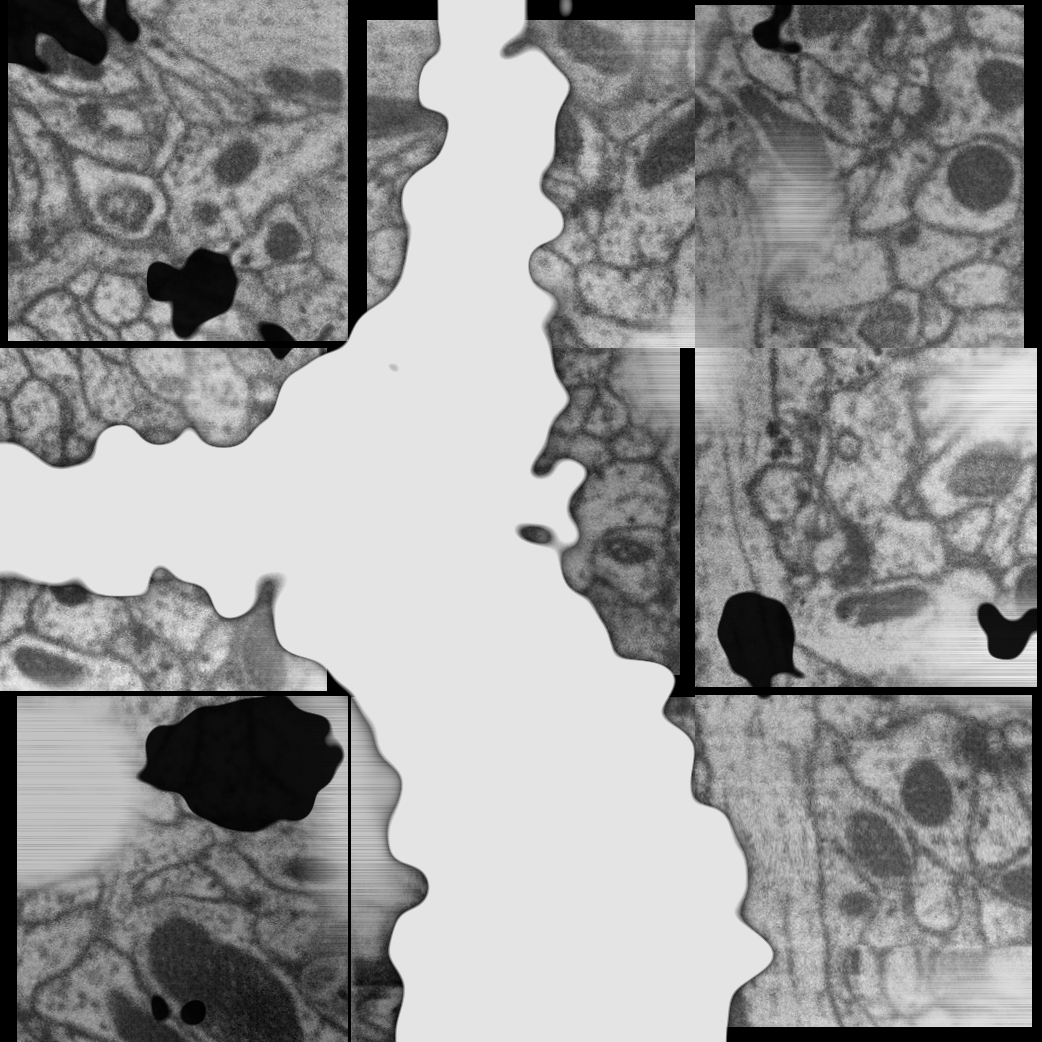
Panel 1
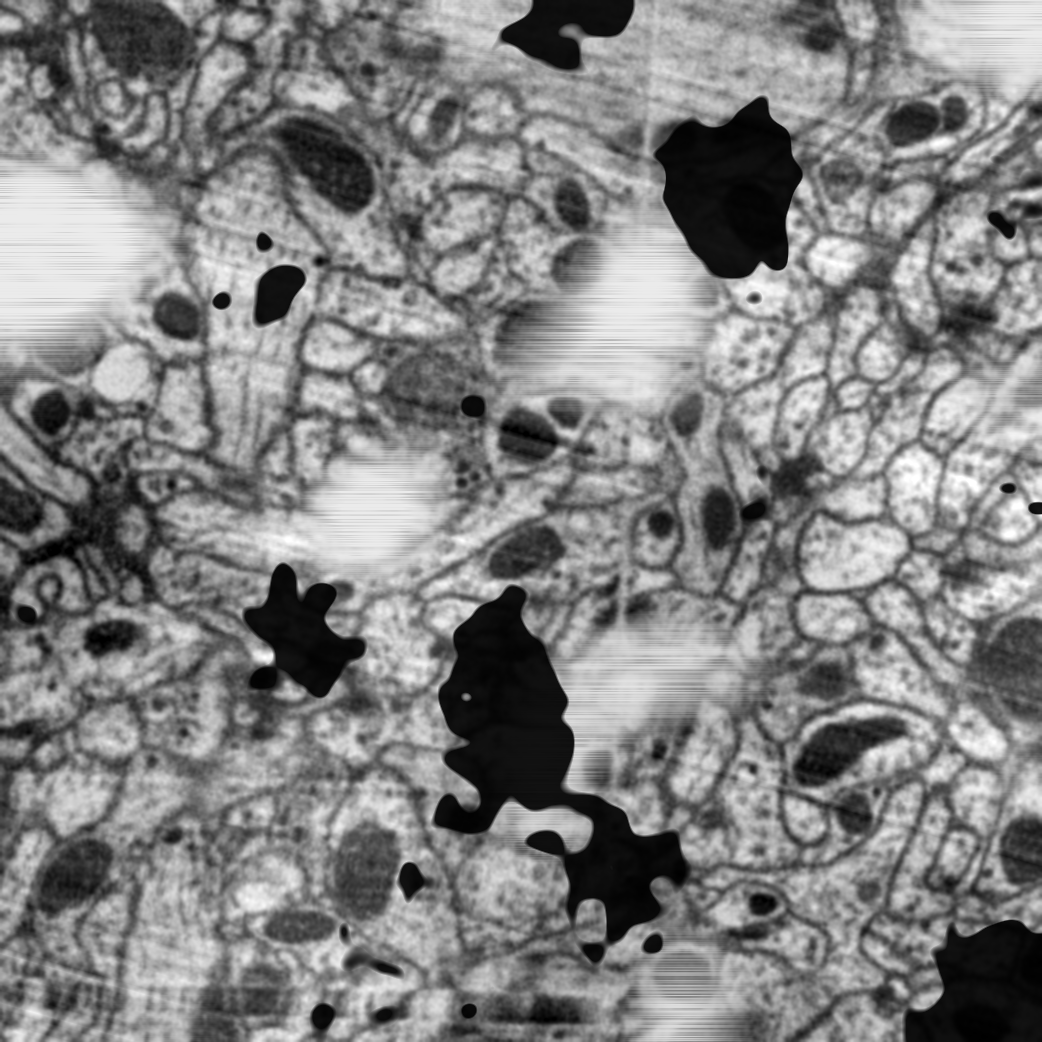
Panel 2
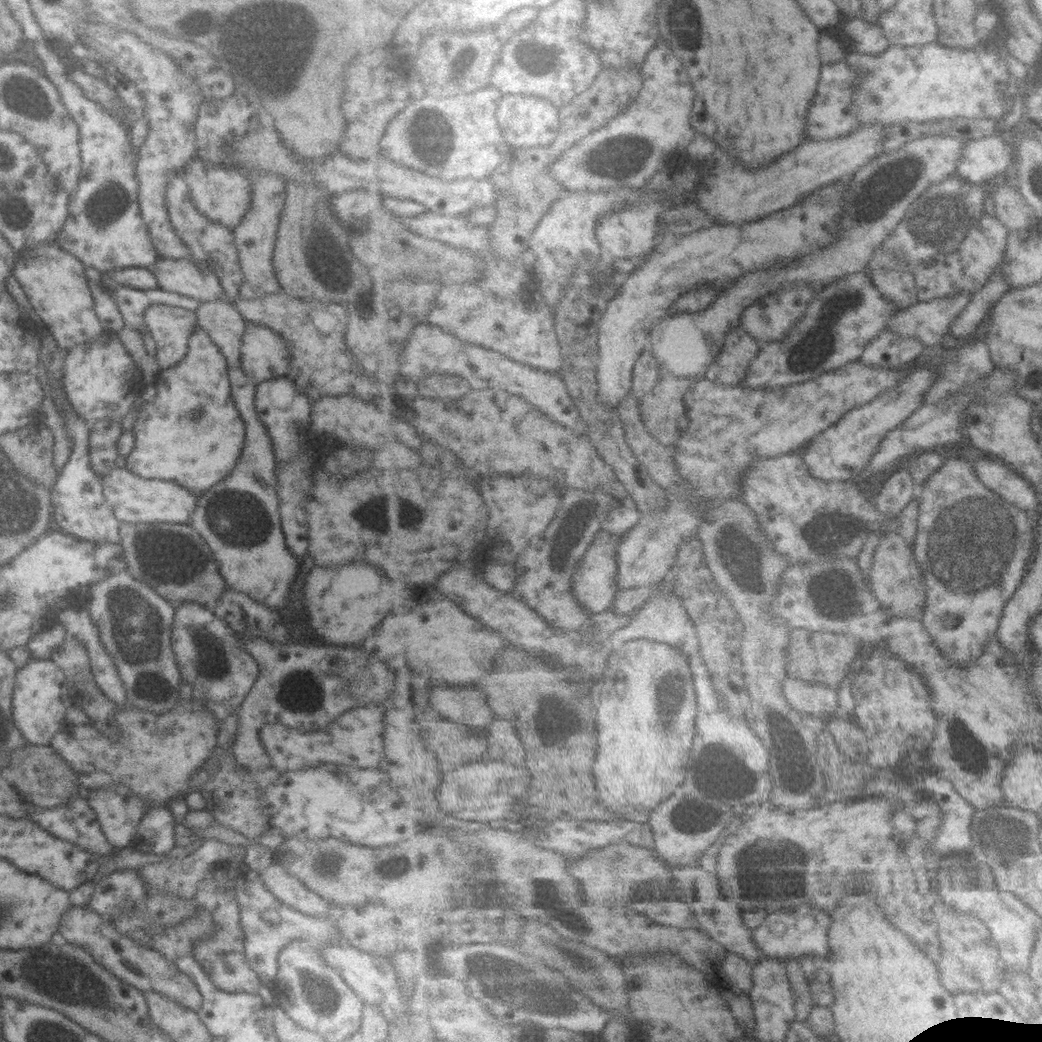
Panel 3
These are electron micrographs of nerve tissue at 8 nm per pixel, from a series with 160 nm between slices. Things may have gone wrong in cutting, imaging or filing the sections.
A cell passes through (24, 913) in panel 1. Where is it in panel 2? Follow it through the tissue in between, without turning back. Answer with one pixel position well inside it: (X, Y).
(880, 953)

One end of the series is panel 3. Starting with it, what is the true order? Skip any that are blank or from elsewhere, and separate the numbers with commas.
3, 2, 1

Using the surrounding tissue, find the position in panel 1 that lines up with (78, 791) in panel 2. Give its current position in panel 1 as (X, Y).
(868, 757)

